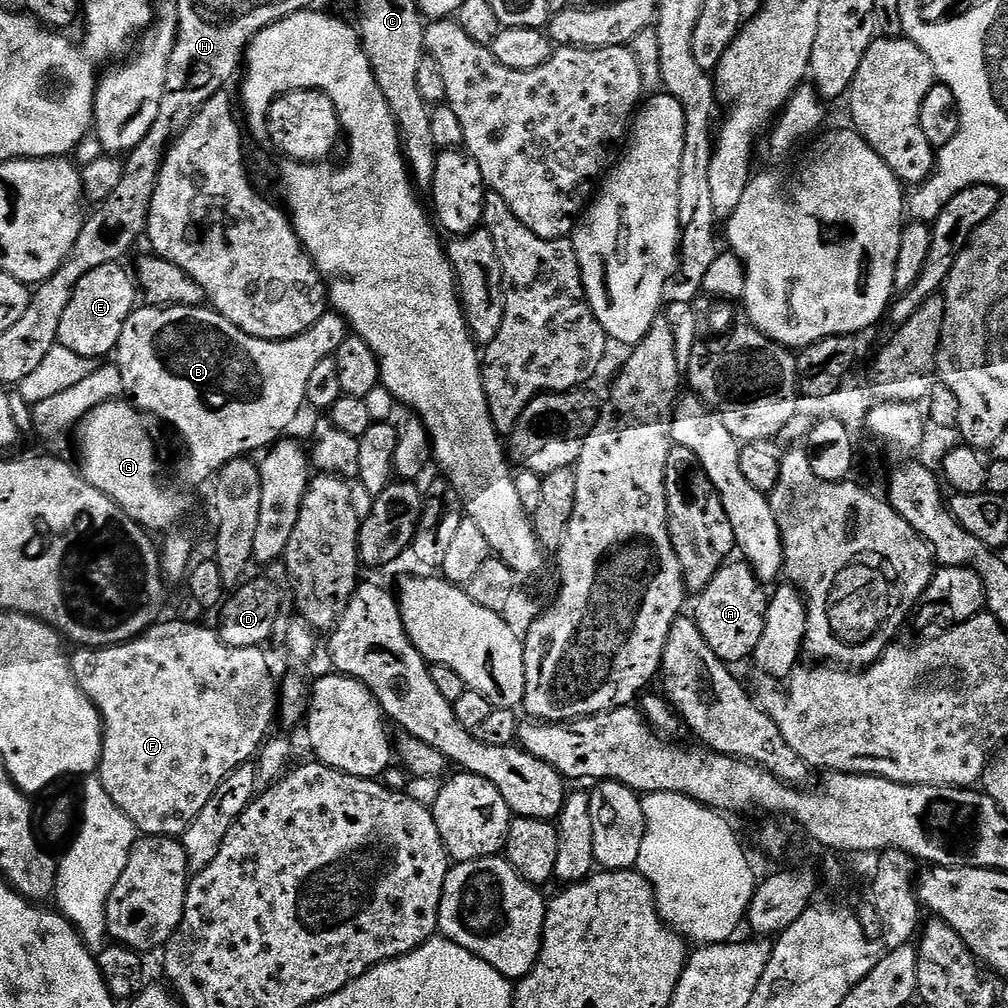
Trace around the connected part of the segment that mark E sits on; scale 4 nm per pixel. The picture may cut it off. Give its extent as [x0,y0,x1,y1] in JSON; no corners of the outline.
[57,262,138,360]

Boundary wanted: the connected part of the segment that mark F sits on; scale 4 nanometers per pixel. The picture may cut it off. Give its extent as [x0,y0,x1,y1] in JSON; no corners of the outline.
[70,620,278,838]

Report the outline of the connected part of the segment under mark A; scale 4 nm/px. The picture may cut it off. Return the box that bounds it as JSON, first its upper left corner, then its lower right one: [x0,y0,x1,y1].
[694,562,769,666]

